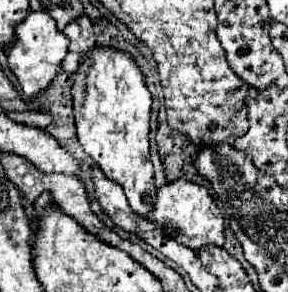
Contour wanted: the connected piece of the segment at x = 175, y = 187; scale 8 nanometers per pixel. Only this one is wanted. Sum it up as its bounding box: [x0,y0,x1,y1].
[151,180,225,250]

